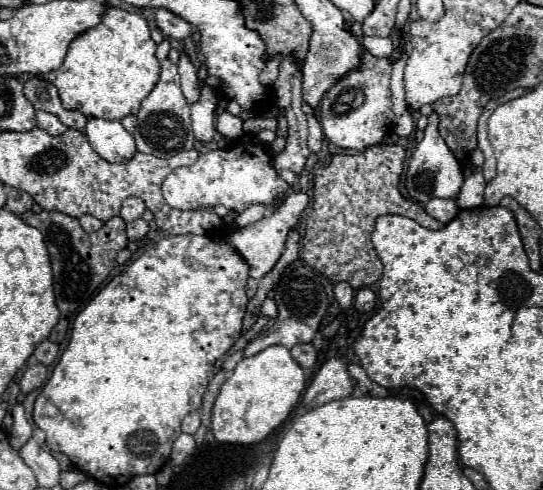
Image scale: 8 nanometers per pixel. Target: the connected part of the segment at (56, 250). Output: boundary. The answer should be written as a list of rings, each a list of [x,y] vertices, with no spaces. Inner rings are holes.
[[[27,211],[21,217],[25,223],[37,227],[43,233],[47,251],[51,255],[51,267],[55,275],[55,297],[57,297],[57,307],[61,311],[61,319],[53,327],[49,339],[53,343],[61,343],[77,313],[83,307],[87,307],[87,303],[91,303],[91,299],[97,295],[97,289],[103,285],[111,269],[117,265],[115,261],[117,253],[127,247],[129,239],[125,235],[125,221],[121,217],[113,217],[99,231],[87,233],[81,229],[79,219],[63,215],[61,211],[41,211],[41,213]]]

